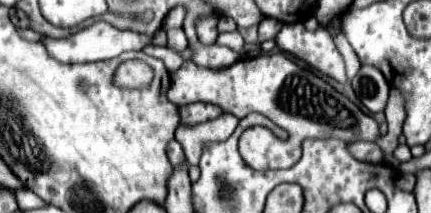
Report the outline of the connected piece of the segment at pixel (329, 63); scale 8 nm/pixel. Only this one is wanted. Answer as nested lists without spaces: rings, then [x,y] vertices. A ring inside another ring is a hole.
[[[299,22],[283,24],[276,36],[276,45],[281,51],[305,61],[313,70],[339,83],[347,83],[343,57],[337,51],[335,43],[331,39],[325,39],[321,25],[317,31],[307,31]]]

